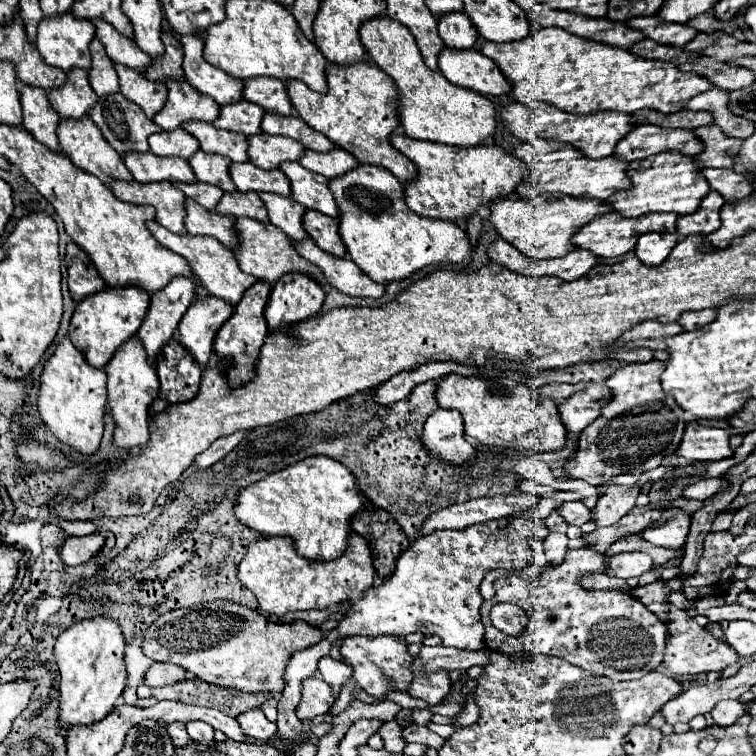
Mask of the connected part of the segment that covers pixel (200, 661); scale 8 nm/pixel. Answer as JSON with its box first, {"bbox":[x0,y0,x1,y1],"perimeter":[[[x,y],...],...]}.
{"bbox":[142,600,324,692],"perimeter":[[[218,600],[204,606],[172,610],[144,632],[142,652],[154,662],[172,662],[196,678],[242,692],[282,692],[284,670],[296,650],[320,642],[324,634],[306,624],[276,624],[246,606]]]}

